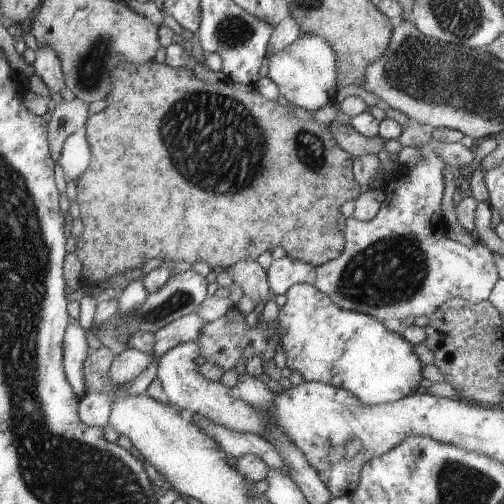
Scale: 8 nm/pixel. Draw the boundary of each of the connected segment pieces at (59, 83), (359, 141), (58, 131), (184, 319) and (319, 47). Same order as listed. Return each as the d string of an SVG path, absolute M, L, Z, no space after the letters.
M39 45L35 47L35 60L32 62L34 74L39 76L51 92L61 93L67 86L59 64L59 59L49 47Z
M335 119L327 125L336 143L352 158L361 155L376 155L379 150L383 149L386 141L378 134L375 137L365 138L350 124L344 125Z
M75 98L71 101L63 101L51 111L47 123L47 139L49 156L53 162L60 157L63 141L68 134L83 125L85 120L84 102Z
M191 311L189 314L172 320L169 324L157 329L152 334L154 338L153 356L159 357L174 346L187 341L197 342L201 327L205 323L194 311Z
M303 35L291 44L284 46L266 62L268 74L278 89L278 94L289 102L316 111L318 108L335 103L336 90L336 55L332 48L321 38L313 35Z

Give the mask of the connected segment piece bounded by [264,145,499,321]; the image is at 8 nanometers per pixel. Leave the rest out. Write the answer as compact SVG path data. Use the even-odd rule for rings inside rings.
M430 145L416 147L421 151L421 160L413 167L402 166L396 178L383 184L385 198L377 214L366 221L348 217L341 229L344 240L341 252L331 260L320 265L310 265L285 255L273 259L266 272L268 288L272 296L285 294L288 288L297 283L305 283L320 289L341 310L365 313L376 316L377 320L396 318L401 321L407 316L427 316L449 299L456 297L476 303L485 301L499 276L495 267L493 253L480 241L472 246L461 246L443 236L443 226L437 226L441 220L439 202L443 194L443 161Z

